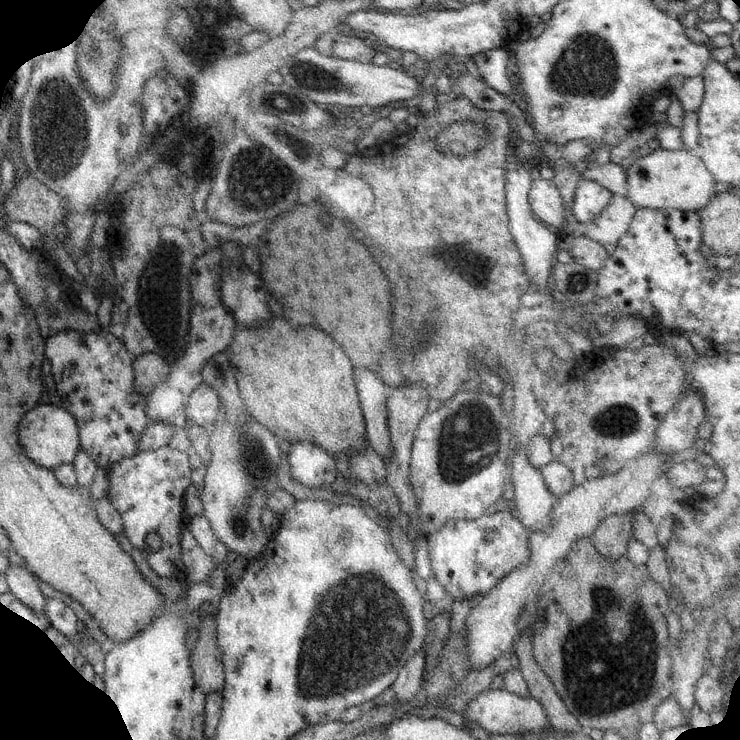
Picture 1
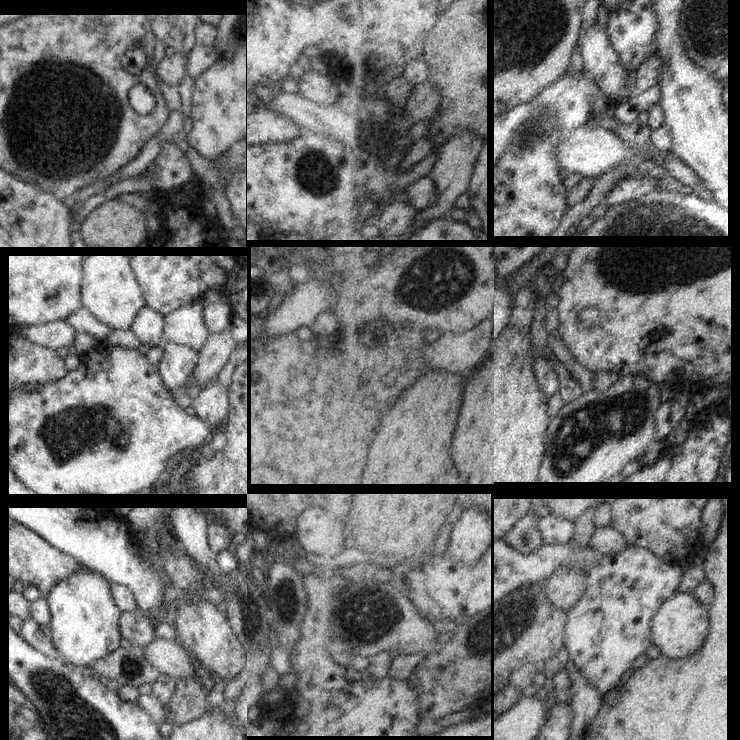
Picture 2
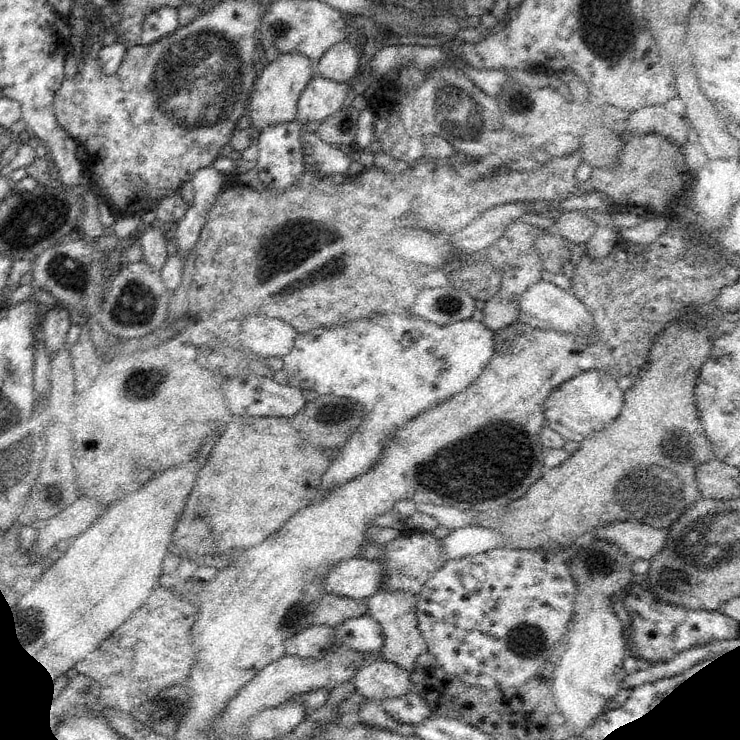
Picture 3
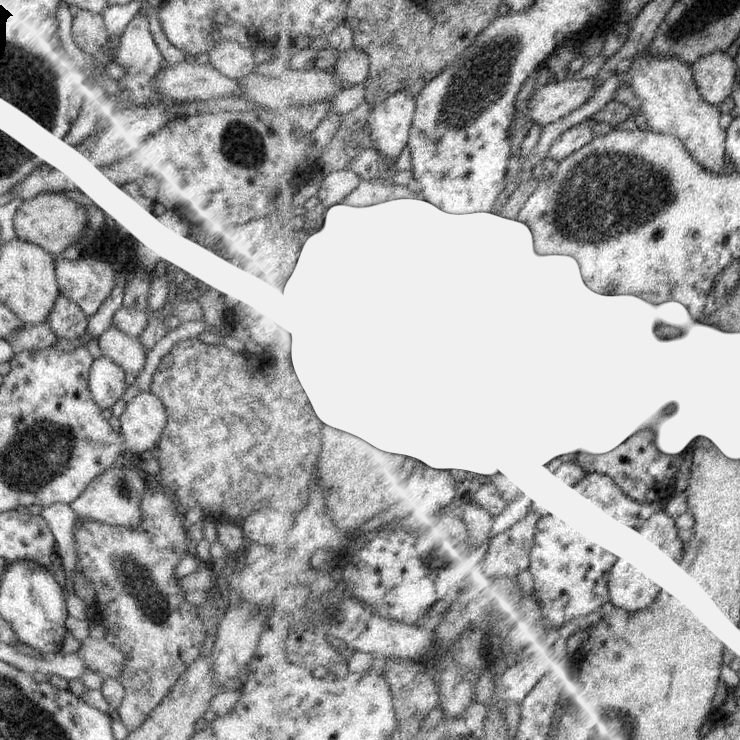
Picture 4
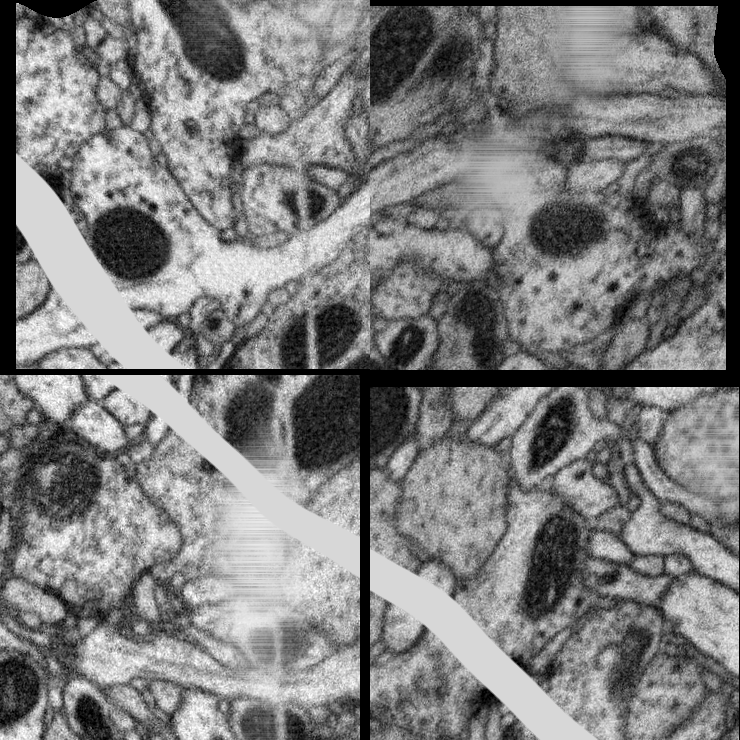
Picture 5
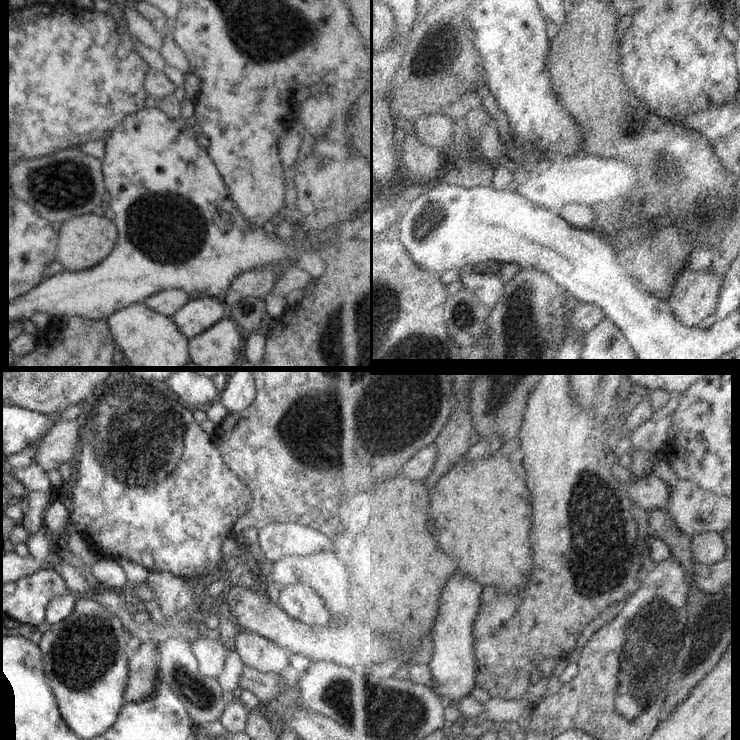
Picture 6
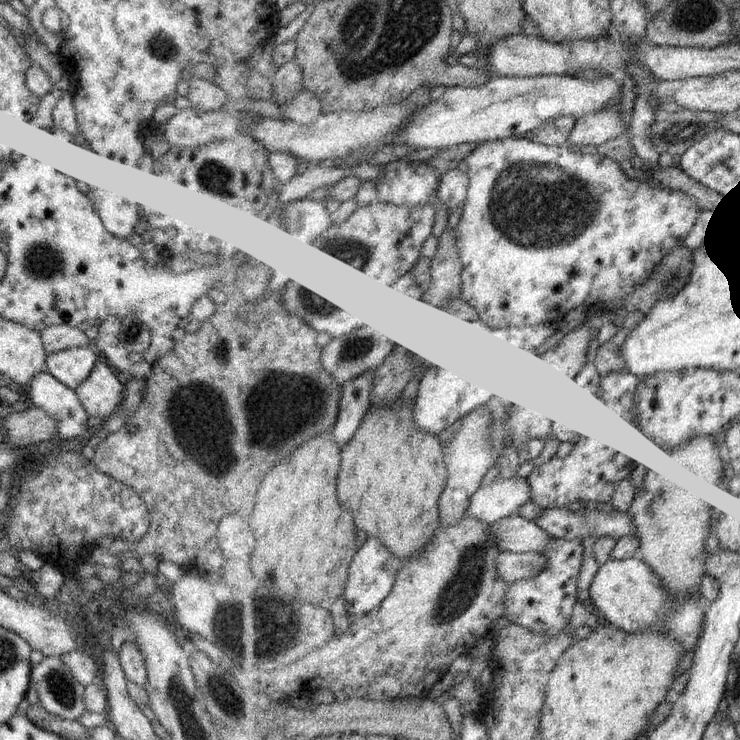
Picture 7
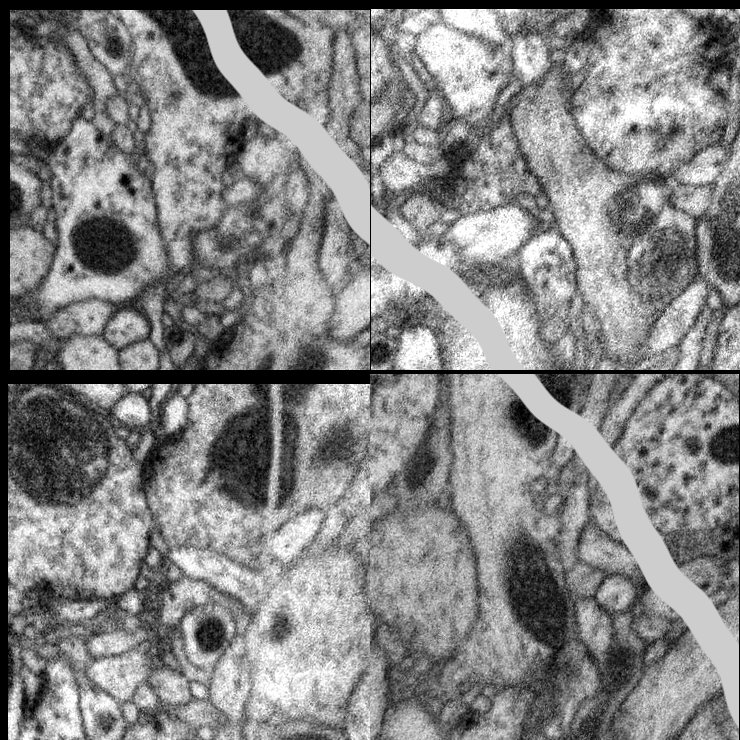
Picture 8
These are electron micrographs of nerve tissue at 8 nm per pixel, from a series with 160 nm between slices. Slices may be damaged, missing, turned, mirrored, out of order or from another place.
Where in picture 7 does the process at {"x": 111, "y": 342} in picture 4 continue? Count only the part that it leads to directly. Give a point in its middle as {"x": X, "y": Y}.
{"x": 59, "y": 337}

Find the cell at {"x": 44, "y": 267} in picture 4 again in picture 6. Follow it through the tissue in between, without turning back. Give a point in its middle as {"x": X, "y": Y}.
{"x": 151, "y": 343}

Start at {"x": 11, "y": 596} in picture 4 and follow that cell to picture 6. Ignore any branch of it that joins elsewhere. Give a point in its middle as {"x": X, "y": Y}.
{"x": 85, "y": 659}

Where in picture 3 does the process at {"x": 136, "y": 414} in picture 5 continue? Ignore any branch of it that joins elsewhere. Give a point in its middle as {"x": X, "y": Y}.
{"x": 322, "y": 96}

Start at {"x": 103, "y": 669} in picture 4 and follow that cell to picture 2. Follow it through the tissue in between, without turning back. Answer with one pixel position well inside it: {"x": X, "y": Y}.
{"x": 170, "y": 660}

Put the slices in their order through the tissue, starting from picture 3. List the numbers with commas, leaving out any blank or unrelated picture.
3, 8, 6, 5, 7, 1, 2, 4

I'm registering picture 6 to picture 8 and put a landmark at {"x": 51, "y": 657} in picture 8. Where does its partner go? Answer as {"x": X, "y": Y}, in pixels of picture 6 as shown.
{"x": 148, "y": 640}

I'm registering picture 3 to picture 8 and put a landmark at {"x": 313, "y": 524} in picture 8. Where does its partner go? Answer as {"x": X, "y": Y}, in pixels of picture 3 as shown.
{"x": 268, "y": 336}

